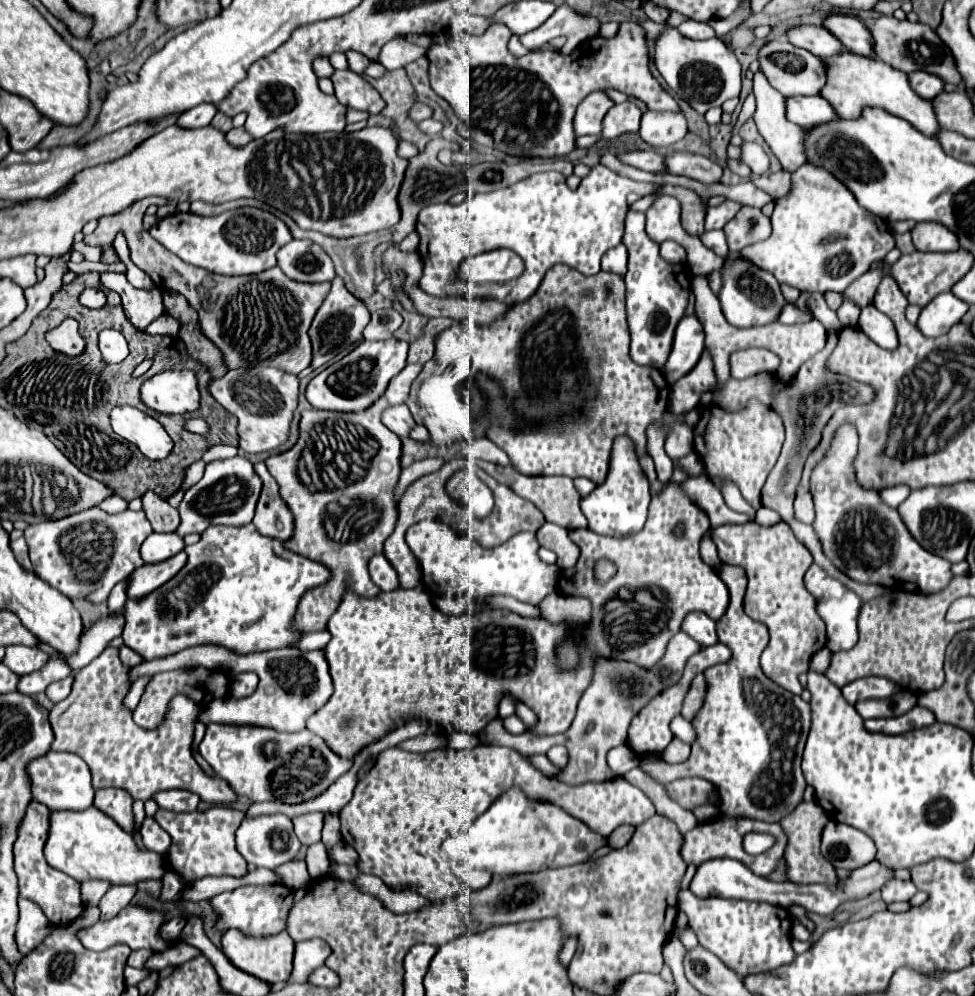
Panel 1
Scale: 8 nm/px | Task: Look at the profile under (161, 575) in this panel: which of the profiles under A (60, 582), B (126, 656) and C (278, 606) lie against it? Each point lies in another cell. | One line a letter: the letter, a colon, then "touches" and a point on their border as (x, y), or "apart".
A: touches (132, 570)
B: apart
C: touches (162, 583)

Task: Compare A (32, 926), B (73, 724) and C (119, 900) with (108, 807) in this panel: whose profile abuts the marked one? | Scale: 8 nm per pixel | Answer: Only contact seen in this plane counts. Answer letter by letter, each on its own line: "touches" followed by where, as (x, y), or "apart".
A: apart
B: touches (118, 788)
C: apart

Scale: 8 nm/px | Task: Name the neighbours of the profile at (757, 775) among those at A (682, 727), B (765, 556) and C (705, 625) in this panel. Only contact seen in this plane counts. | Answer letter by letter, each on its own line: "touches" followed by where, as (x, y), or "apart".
A: touches (695, 732)
B: touches (745, 592)
C: touches (717, 632)

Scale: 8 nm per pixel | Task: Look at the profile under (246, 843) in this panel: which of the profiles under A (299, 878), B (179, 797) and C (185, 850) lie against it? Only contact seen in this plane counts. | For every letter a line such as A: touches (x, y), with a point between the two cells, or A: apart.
A: touches (282, 863)
B: apart
C: touches (235, 842)

